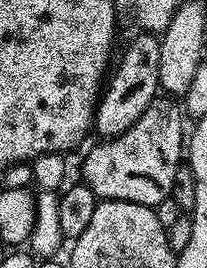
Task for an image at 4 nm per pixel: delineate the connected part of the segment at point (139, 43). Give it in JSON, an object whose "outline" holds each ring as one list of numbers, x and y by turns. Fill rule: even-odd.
{"outline":[[136,31,136,36,127,44,123,57,114,65,99,102,95,105,93,128,100,137,117,137,125,134,131,126,145,113,149,104,160,95,157,61,161,59,159,36,154,32],[116,67,116,68,115,68],[115,72,115,73,114,73],[111,80,111,81,110,81]]}

